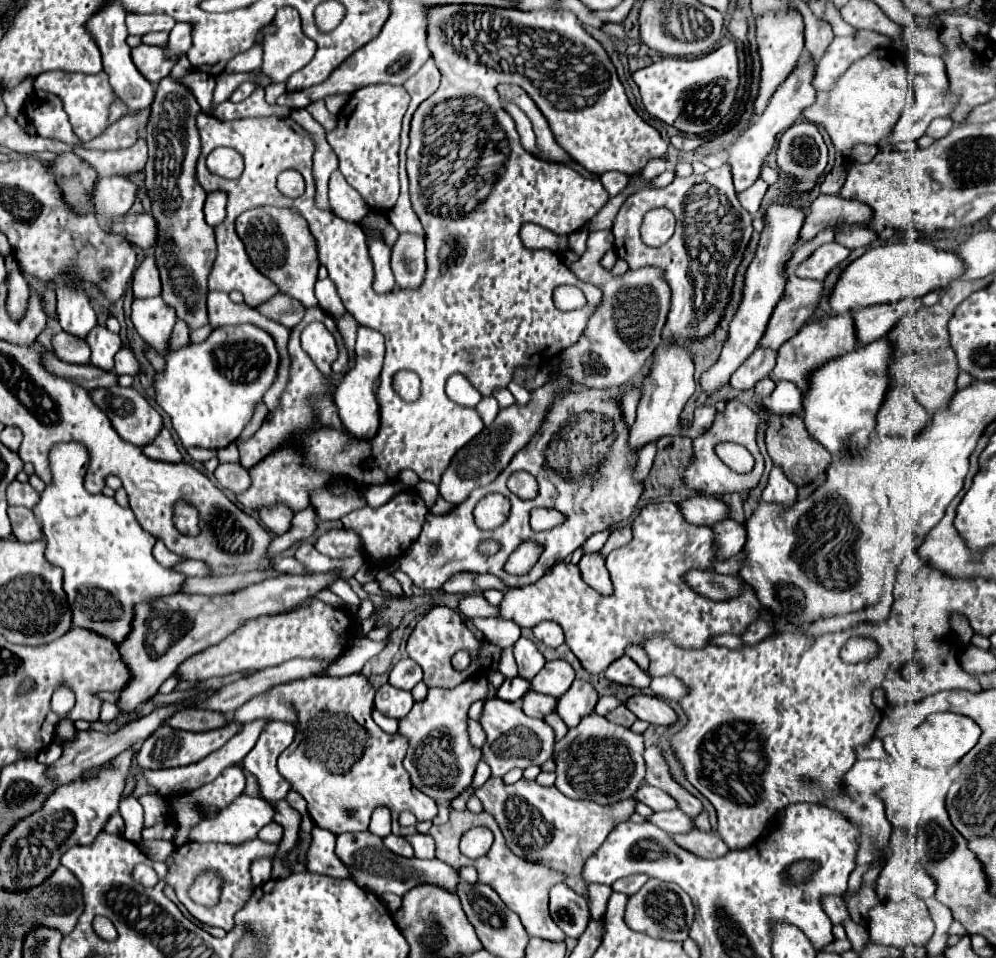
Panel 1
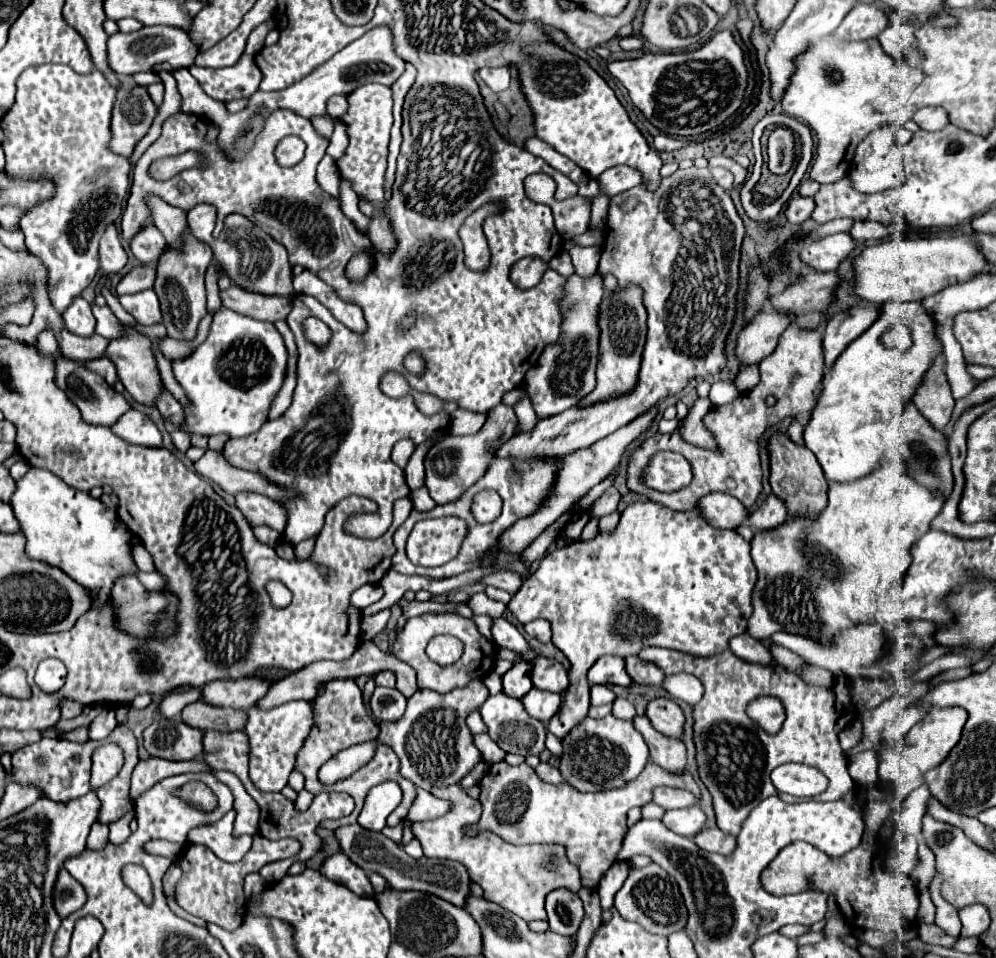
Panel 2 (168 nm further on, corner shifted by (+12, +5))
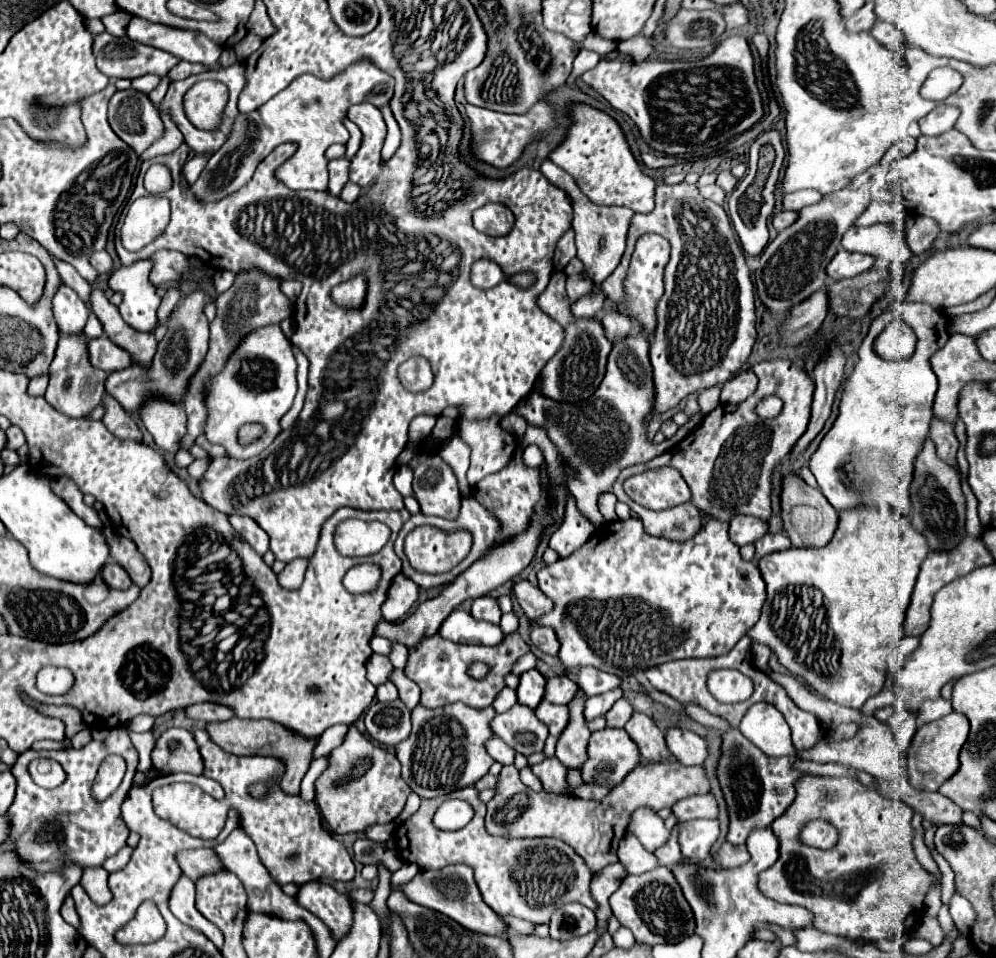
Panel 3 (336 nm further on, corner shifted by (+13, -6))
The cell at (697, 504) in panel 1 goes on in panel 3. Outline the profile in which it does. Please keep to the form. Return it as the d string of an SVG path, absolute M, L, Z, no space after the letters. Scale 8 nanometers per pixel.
M733 515L729 521L729 539L735 545L747 545L759 539L759 535L765 535L767 523L757 519L757 517L747 517L747 515Z

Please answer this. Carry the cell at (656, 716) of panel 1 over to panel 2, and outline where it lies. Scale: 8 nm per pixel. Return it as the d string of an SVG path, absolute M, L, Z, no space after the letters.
M656 698L648 704L646 716L650 718L652 726L668 738L682 738L684 734L684 714L674 700Z

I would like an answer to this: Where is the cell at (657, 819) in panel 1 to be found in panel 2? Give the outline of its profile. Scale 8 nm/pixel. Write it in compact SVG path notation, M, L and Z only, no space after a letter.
M692 806L692 808L682 808L682 810L668 810L662 818L662 822L676 834L686 836L686 838L694 838L706 822L706 814L702 812L700 806Z

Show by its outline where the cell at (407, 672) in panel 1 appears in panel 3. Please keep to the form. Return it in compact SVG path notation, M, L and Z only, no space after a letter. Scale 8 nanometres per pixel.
M391 681L379 685L377 687L377 699L379 701L393 701L393 699L397 699L397 687Z

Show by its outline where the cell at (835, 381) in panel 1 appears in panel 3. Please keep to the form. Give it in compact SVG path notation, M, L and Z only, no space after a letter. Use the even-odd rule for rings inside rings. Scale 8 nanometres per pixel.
M895 301L873 319L857 351L859 361L845 381L839 415L809 461L819 489L837 511L855 505L893 505L899 515L909 513L913 461L929 435L931 407L937 391L931 357L947 339L947 315L925 307L925 303ZM895 319L905 321L919 339L915 355L905 361L885 361L873 353L875 337Z

